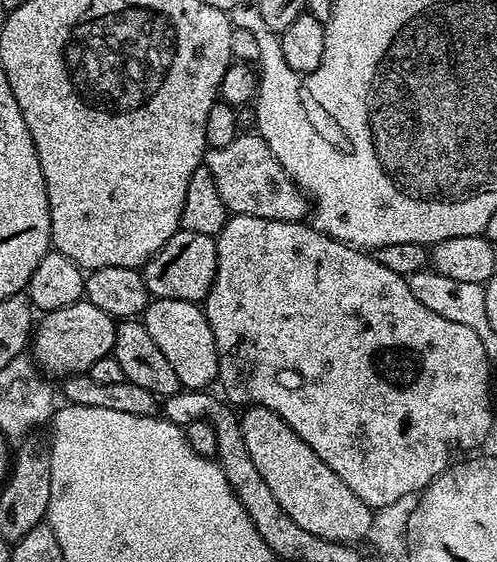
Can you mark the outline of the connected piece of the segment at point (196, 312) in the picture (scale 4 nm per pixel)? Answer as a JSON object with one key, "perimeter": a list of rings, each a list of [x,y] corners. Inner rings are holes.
{"perimeter":[[[151,299],[150,305],[140,317],[145,324],[148,334],[152,334],[152,342],[160,346],[164,358],[168,358],[172,370],[176,370],[179,385],[186,390],[206,390],[218,379],[218,351],[212,334],[212,326],[208,326],[205,311],[193,300],[160,300]]]}

